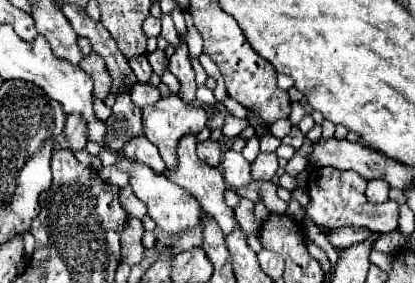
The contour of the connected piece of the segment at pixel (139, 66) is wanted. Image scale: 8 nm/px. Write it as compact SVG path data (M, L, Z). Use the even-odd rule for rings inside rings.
M136 56L136 58L130 58L130 68L132 72L136 74L138 82L140 84L148 84L150 82L150 76L152 76L152 68L146 60L146 56Z

